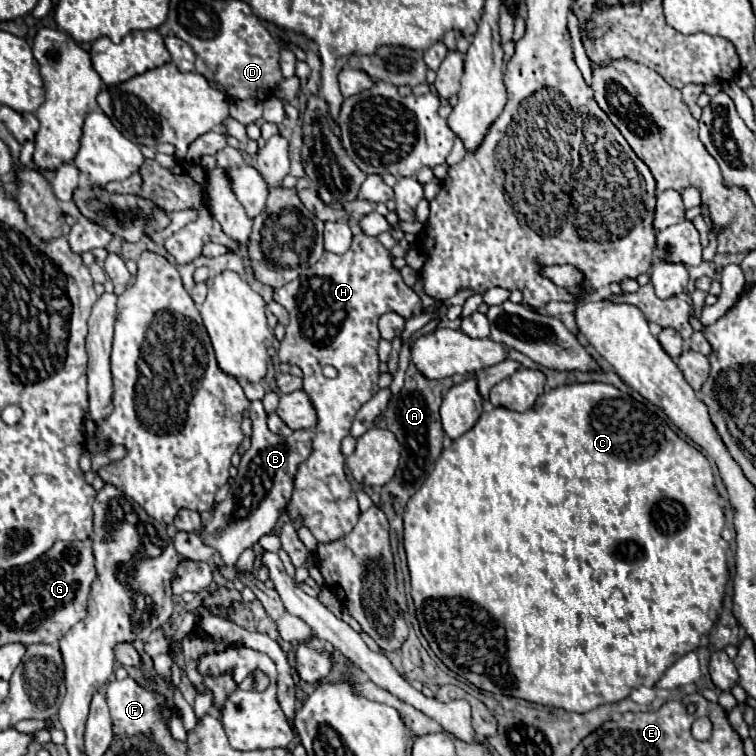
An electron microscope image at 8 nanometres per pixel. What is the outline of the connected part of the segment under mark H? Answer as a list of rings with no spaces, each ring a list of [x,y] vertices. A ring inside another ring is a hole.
[[[364,233],[354,235],[344,255],[324,251],[322,259],[302,273],[300,279],[276,289],[274,301],[290,313],[278,357],[282,363],[302,369],[304,391],[310,395],[318,413],[312,455],[298,467],[288,515],[292,521],[302,517],[314,537],[320,543],[328,543],[350,533],[360,515],[356,495],[344,473],[340,443],[350,433],[358,409],[380,389],[380,361],[376,353],[380,341],[378,319],[388,311],[396,311],[404,319],[418,317],[424,307],[420,297],[402,281],[400,271],[392,265],[390,251],[376,237]],[[324,365],[334,365],[338,377],[324,377]]]

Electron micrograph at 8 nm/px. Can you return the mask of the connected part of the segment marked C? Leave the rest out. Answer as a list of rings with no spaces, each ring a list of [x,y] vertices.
[[[574,383],[574,385],[564,385],[564,387],[556,387],[548,393],[542,393],[536,399],[536,405],[524,413],[516,413],[504,407],[494,407],[492,411],[484,411],[478,419],[478,423],[466,431],[460,439],[456,439],[448,449],[442,451],[442,455],[438,457],[434,471],[428,475],[426,483],[416,491],[416,495],[408,501],[406,505],[406,513],[404,513],[404,549],[408,555],[408,569],[410,569],[410,581],[412,581],[412,599],[416,605],[416,619],[420,623],[422,635],[428,639],[432,651],[436,653],[436,657],[454,673],[458,673],[460,677],[468,679],[472,685],[476,685],[482,691],[490,691],[496,695],[512,695],[512,697],[520,697],[532,703],[540,703],[540,705],[548,705],[548,707],[560,707],[566,711],[576,711],[576,713],[586,713],[592,711],[600,705],[606,703],[618,703],[622,699],[626,699],[630,695],[632,689],[636,687],[654,687],[658,683],[658,679],[664,675],[664,671],[682,655],[694,651],[700,647],[700,641],[704,635],[710,633],[712,625],[718,619],[718,611],[722,607],[722,599],[724,599],[724,587],[728,581],[728,567],[726,567],[726,551],[728,551],[728,541],[722,539],[722,529],[724,529],[724,513],[720,507],[720,495],[714,487],[714,473],[710,467],[710,461],[704,457],[704,453],[700,453],[696,447],[692,447],[690,443],[686,443],[684,439],[680,439],[670,427],[668,423],[658,417],[654,411],[650,411],[644,403],[638,403],[636,399],[632,399],[628,393],[622,393],[620,389],[616,389],[614,385],[606,385],[606,383]]]

